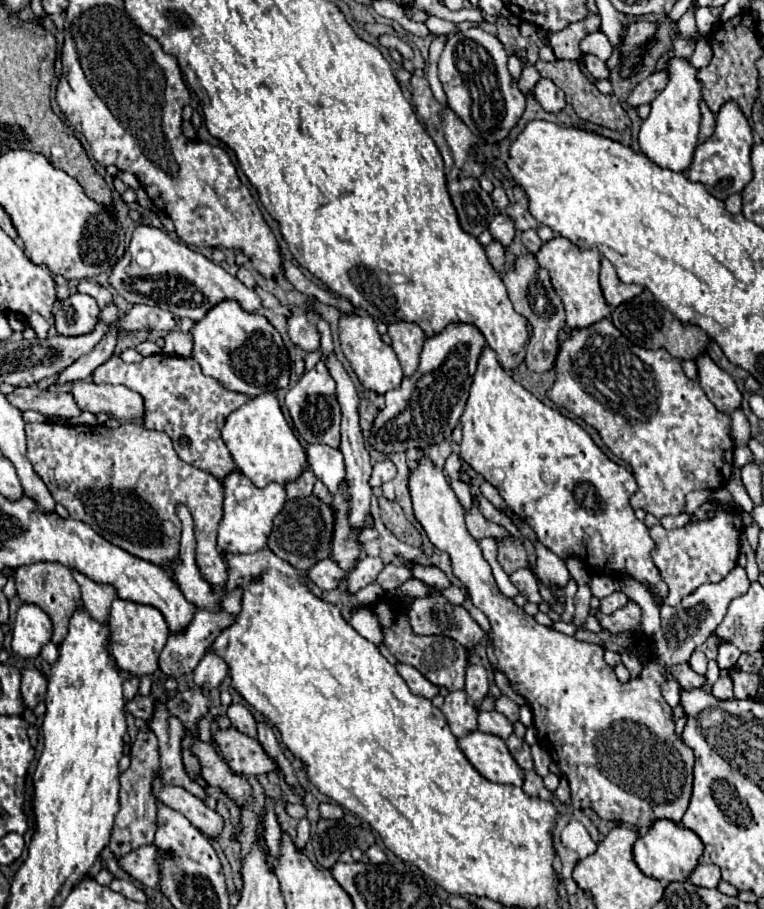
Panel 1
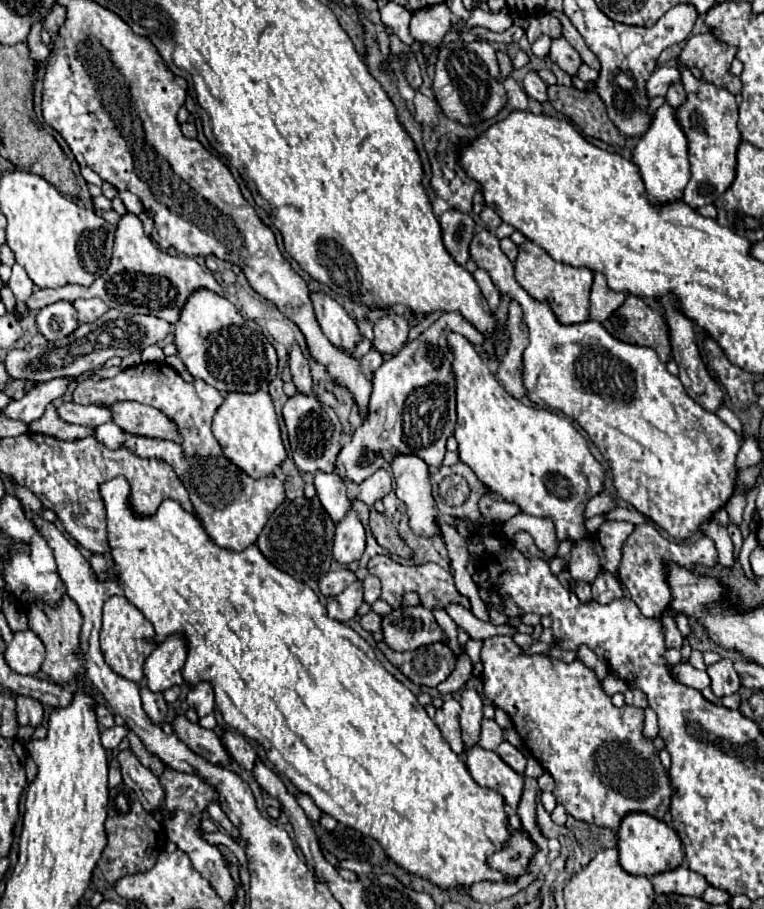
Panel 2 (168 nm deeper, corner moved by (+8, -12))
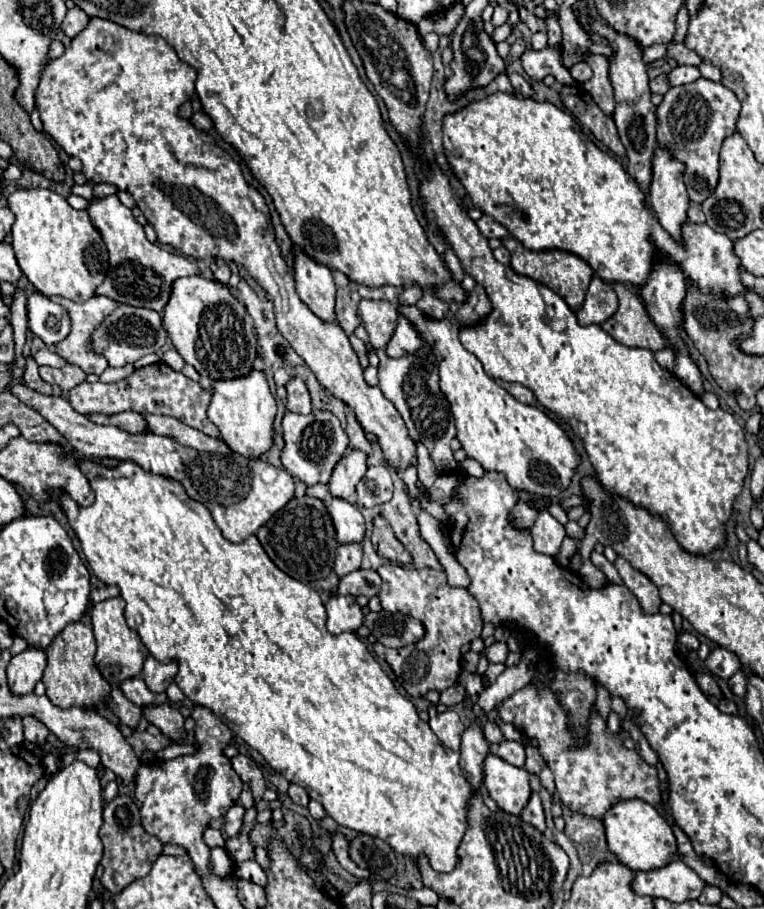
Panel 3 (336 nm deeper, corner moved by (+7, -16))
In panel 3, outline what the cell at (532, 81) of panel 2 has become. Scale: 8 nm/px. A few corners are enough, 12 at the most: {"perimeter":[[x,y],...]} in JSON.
{"perimeter":[[529,48],[521,66],[535,80],[553,75],[564,85],[575,84],[563,68],[560,48]]}

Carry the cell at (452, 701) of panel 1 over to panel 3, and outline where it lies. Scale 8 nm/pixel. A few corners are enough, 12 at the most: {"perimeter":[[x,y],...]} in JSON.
{"perimeter":[[453,710],[429,720],[435,736],[459,750],[465,724]]}

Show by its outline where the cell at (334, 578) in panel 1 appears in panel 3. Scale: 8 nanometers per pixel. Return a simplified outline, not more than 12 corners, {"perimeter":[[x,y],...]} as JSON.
{"perimeter":[[355,570],[339,580],[337,594],[375,596],[381,576]]}

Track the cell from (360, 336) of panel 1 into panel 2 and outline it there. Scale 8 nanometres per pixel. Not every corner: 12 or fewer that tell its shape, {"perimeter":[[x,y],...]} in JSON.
{"perimeter":[[314,294],[316,320],[336,348],[354,354],[362,340],[352,316],[326,294]]}

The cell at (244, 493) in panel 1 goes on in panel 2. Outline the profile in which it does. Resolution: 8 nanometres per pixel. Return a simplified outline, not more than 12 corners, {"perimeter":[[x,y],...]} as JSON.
{"perimeter":[[114,422],[94,438],[172,464],[220,548],[246,550],[284,502],[224,456],[186,458],[172,440]]}

